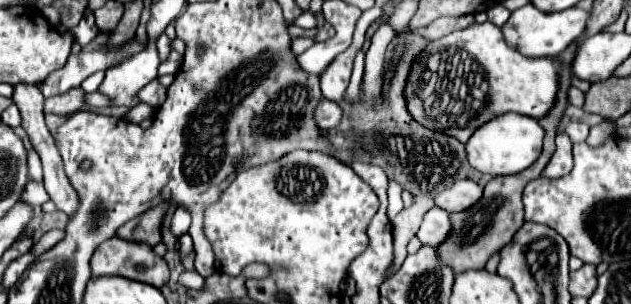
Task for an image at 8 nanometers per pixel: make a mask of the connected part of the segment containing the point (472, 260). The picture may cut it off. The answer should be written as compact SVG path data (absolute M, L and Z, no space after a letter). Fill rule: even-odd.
M580 37L578 41L574 41L564 53L560 53L558 57L562 59L562 79L560 79L560 101L556 103L556 109L552 109L552 113L548 113L546 119L540 119L540 123L546 127L546 137L544 137L544 151L542 155L536 159L536 163L532 163L524 173L516 173L516 175L508 175L508 177L494 177L488 181L486 185L486 193L484 197L472 205L466 211L460 213L450 213L450 223L452 223L452 233L436 247L436 257L440 267L450 267L454 271L454 275L460 275L468 269L484 269L486 261L498 253L504 245L508 245L508 241L512 241L514 233L522 227L524 223L524 207L522 207L522 191L526 187L528 181L540 177L540 173L544 171L548 159L554 153L554 135L556 135L556 127L558 121L562 117L562 111L566 109L566 89L568 89L568 77L570 77L570 61L572 61L572 49L576 49L576 45L580 45L584 37Z

